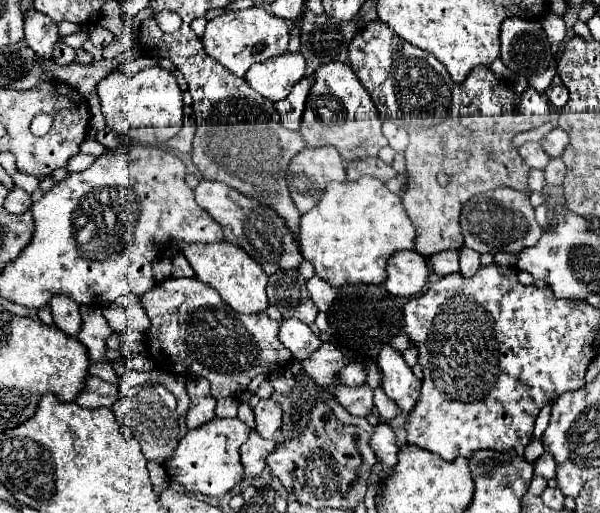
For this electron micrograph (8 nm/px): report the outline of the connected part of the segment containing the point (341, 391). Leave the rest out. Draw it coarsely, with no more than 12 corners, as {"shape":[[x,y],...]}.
{"shape":[[338,380],[326,390],[352,416],[374,406],[368,386],[349,388]]}

